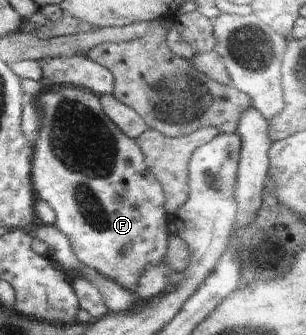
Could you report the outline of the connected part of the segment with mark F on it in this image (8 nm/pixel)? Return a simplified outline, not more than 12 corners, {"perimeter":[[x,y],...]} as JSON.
{"perimeter":[[89,90],[42,107],[32,185],[134,292],[168,247],[160,181]]}

